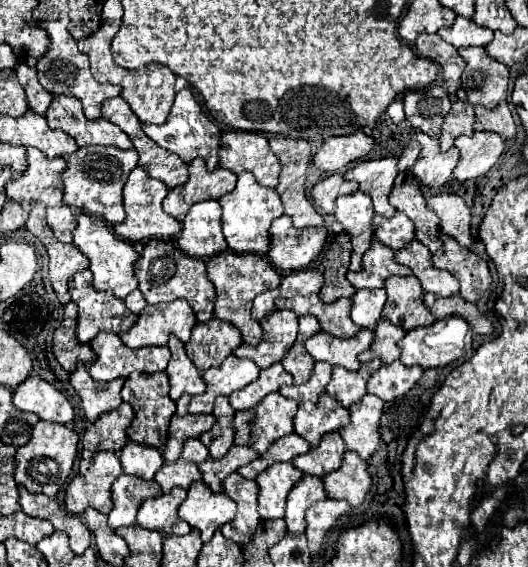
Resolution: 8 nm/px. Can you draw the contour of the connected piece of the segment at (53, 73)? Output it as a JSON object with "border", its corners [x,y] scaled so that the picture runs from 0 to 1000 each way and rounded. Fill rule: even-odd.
{"border":[[[102,35],[102,39],[53,39],[57,46],[72,46],[72,49],[83,49],[95,63],[95,85],[87,88],[87,99],[76,99],[72,113],[68,113],[68,123],[72,123],[72,141],[80,148],[83,159],[91,159],[95,166],[136,166],[144,169],[155,183],[159,183],[159,201],[170,208],[170,212],[182,212],[189,208],[189,183],[205,173],[216,173],[227,166],[231,155],[223,152],[212,152],[212,148],[186,148],[174,131],[170,131],[170,113],[163,106],[163,95],[155,95],[144,81],[144,71],[133,63],[133,56],[125,53],[125,46],[114,39],[114,35]]]}

